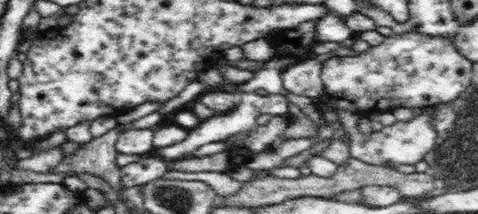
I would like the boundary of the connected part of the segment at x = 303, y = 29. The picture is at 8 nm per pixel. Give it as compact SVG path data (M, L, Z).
M320 20L297 24L294 29L282 29L278 34L270 34L268 42L276 50L275 57L281 62L281 72L314 53L311 49L316 41L316 26Z

